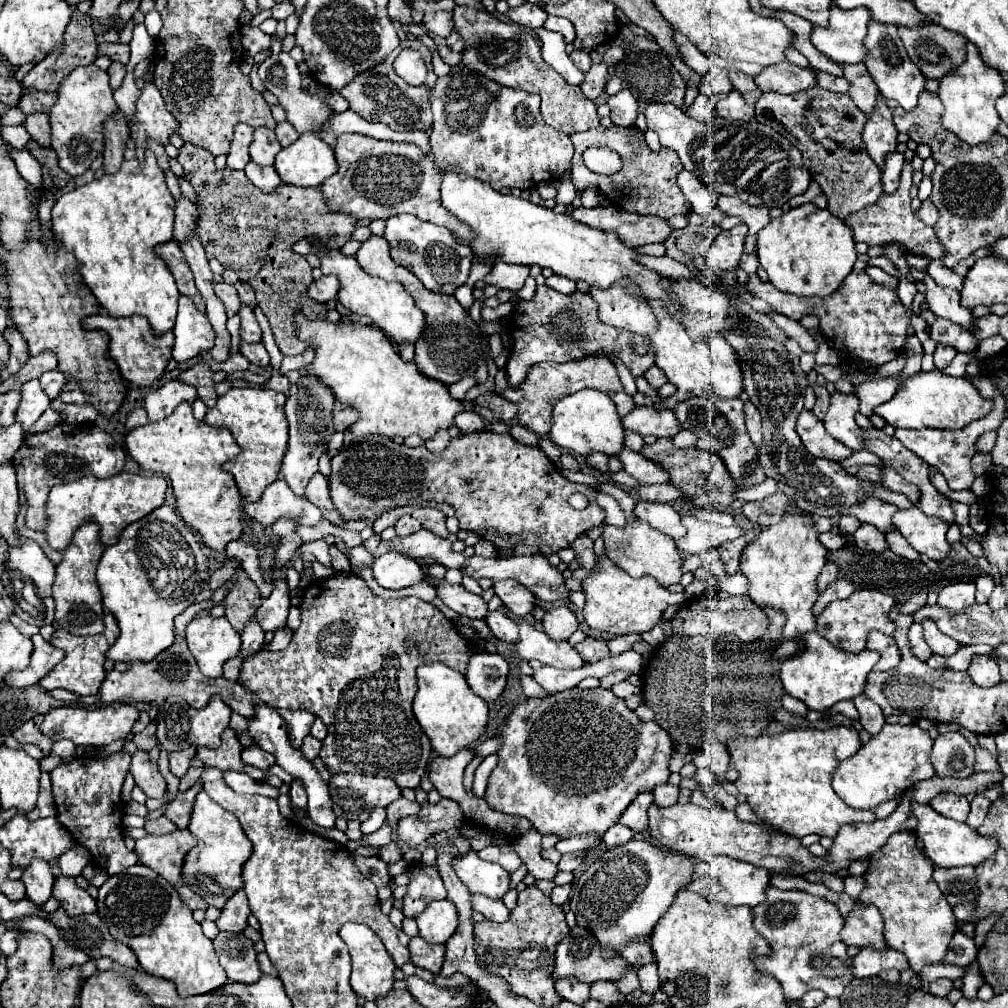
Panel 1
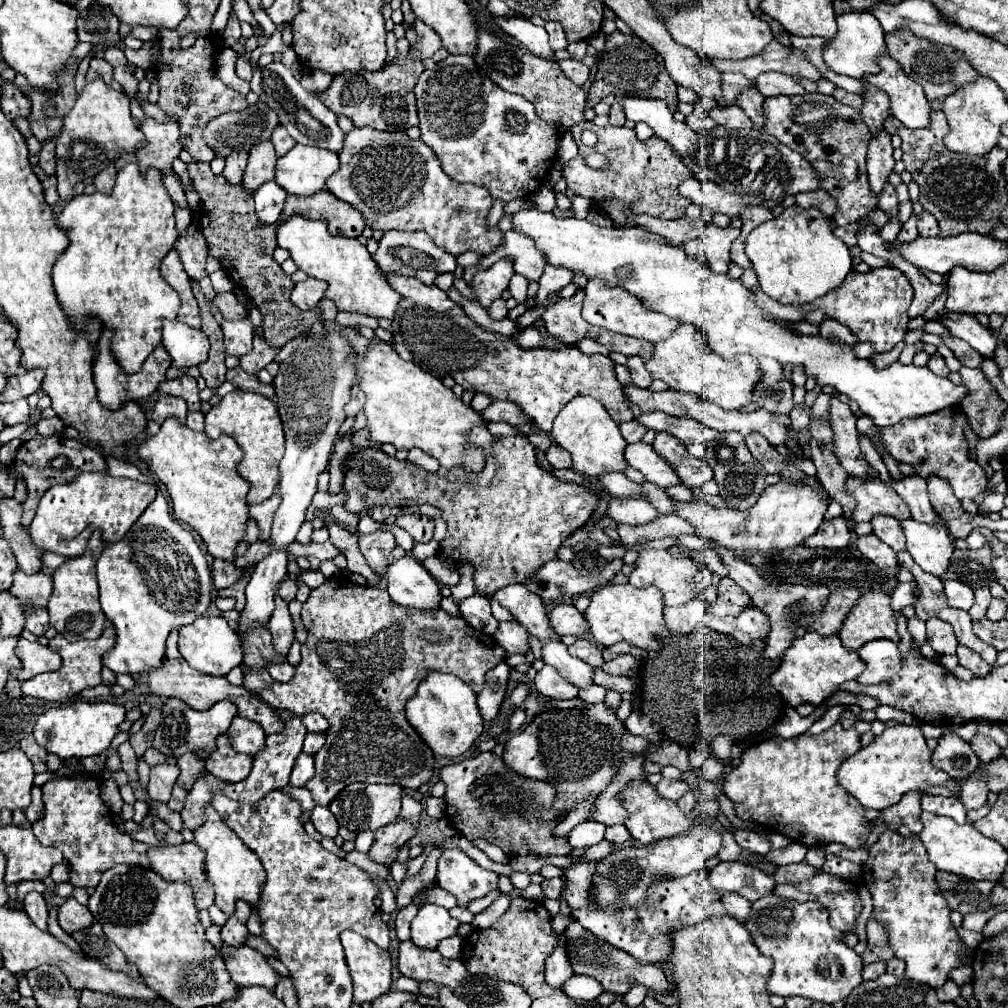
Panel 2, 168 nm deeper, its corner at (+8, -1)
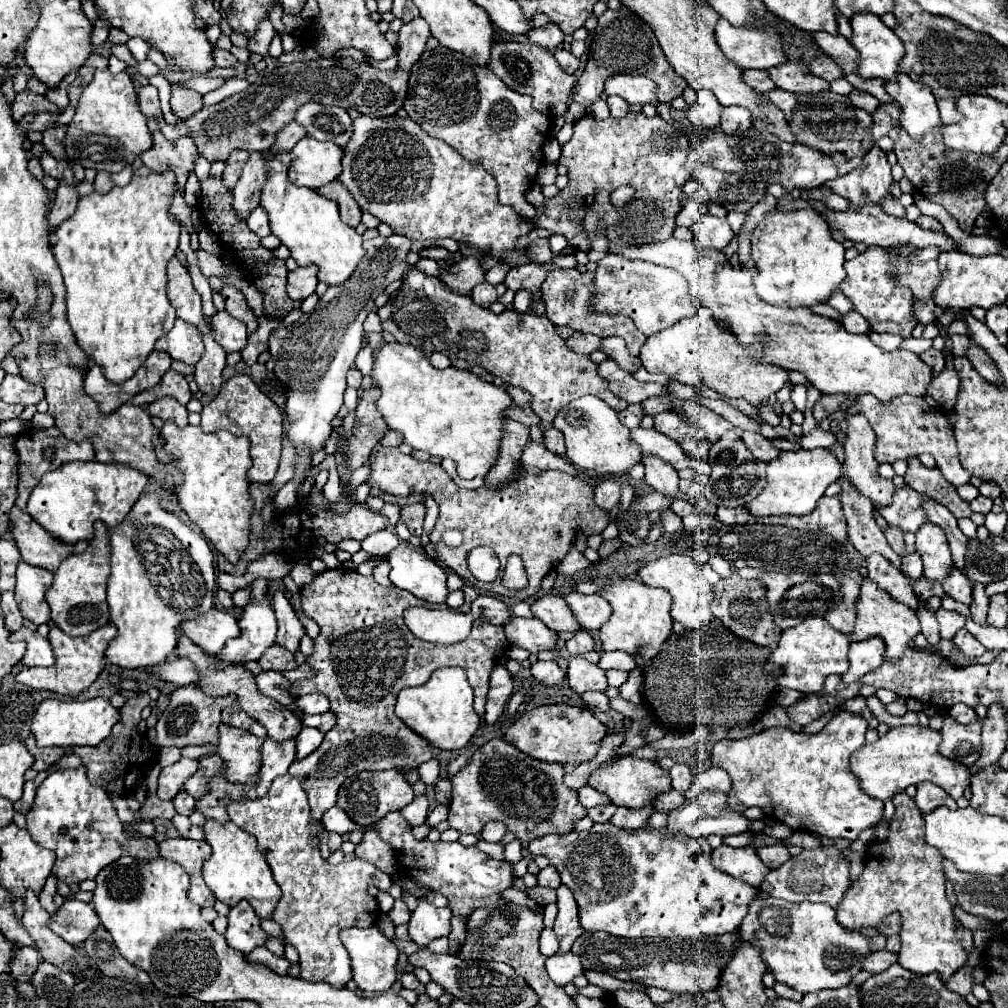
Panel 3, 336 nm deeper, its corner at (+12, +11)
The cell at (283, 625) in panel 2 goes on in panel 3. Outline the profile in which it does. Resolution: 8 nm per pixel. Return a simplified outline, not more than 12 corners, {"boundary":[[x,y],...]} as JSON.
{"boundary":[[282,591],[274,593],[276,643],[300,651],[306,629]]}

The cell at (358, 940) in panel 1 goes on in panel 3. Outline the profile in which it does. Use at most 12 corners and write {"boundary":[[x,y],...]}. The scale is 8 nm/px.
{"boundary":[[378,925],[340,931],[358,989],[394,985],[398,949]]}

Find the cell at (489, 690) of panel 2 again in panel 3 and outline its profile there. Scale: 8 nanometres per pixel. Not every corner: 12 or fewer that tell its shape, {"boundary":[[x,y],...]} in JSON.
{"boundary":[[496,665],[490,679],[486,723],[500,721],[514,683],[506,667]]}

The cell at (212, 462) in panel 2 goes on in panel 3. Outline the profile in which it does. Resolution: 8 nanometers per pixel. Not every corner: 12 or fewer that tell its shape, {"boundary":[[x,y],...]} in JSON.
{"boundary":[[164,423],[176,497],[238,563],[254,511],[250,439]]}

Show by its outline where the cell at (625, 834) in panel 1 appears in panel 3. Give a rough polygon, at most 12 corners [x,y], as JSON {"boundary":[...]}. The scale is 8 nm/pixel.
{"boundary":[[652,805],[642,809],[618,807],[610,819],[618,827],[640,829],[654,813]]}

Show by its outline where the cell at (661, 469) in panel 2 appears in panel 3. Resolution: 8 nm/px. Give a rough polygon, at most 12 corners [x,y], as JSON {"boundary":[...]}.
{"boundary":[[636,427],[632,439],[644,455],[658,455],[676,471],[690,467],[708,475],[708,462],[690,459],[674,439]]}

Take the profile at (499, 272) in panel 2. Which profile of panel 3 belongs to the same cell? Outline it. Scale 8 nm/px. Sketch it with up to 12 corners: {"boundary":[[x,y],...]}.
{"boundary":[[464,257],[440,273],[440,283],[470,295],[484,283],[478,257]]}

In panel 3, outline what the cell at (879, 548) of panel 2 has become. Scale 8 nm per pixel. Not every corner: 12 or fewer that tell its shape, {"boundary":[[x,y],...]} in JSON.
{"boundary":[[878,553],[866,559],[870,581],[916,609],[902,571]]}

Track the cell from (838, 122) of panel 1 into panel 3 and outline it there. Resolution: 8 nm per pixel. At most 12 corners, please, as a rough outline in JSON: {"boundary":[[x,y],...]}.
{"boundary":[[832,91],[768,99],[840,175],[874,147],[872,117]]}

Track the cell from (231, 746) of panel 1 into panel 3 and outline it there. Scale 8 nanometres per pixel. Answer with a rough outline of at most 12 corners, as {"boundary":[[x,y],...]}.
{"boundary":[[220,725],[216,753],[230,783],[256,785],[262,739]]}

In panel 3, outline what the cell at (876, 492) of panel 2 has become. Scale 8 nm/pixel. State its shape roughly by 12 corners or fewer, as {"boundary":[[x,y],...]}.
{"boundary":[[904,485],[892,507],[878,513],[888,525],[918,531],[928,521],[922,495]]}

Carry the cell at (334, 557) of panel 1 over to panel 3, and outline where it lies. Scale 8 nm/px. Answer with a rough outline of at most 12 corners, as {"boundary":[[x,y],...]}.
{"boundary":[[384,529],[362,541],[368,555],[390,555],[400,539]]}

